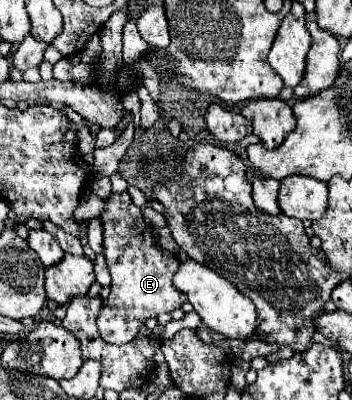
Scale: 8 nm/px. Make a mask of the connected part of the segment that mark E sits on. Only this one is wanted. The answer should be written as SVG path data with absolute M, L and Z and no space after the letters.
M128 191L114 193L106 199L102 221L104 257L112 275L112 293L102 301L96 325L106 343L122 345L138 335L146 319L158 317L160 313L172 313L174 309L182 307L186 293L180 293L172 283L172 277L180 267L180 259L156 243L154 229L146 223L142 211L132 203Z

